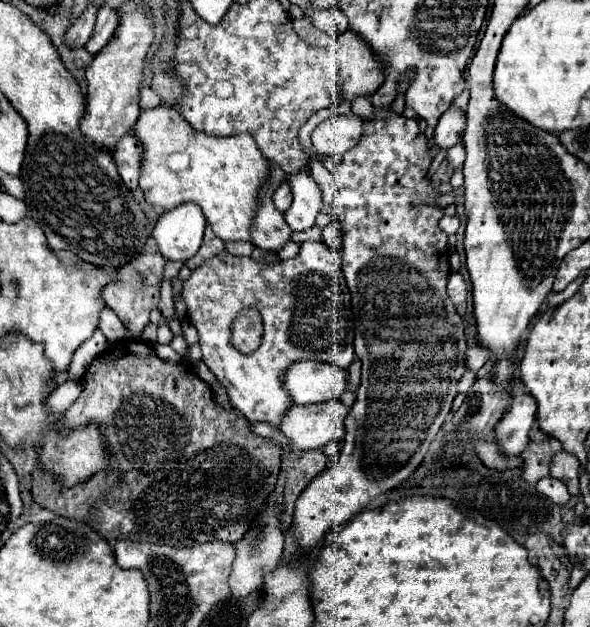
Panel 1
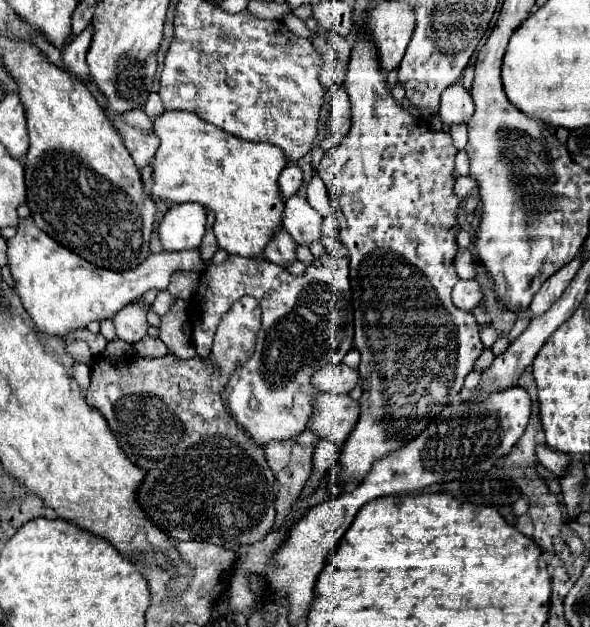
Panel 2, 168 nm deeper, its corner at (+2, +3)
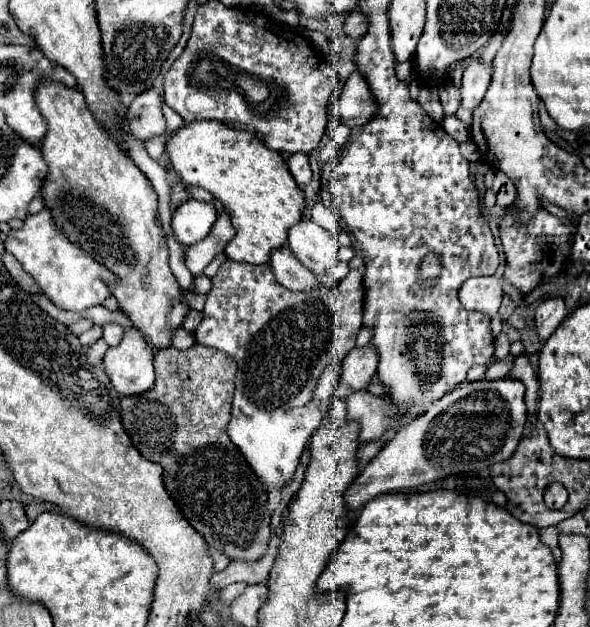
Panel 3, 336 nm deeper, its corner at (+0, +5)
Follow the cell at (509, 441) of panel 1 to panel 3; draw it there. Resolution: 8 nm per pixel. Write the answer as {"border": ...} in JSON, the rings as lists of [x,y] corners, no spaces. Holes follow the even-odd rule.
{"border":[[[518,379],[474,381],[458,385],[454,391],[438,399],[426,413],[408,421],[396,431],[394,439],[368,463],[368,469],[356,477],[346,491],[350,509],[360,509],[376,495],[412,489],[428,481],[444,479],[458,471],[474,471],[492,467],[514,455],[526,425],[526,387]],[[450,441],[450,447],[446,443]]]}

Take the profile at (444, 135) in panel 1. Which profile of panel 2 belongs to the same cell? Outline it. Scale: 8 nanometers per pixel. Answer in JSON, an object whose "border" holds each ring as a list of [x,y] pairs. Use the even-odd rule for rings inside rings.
{"border":[[[462,83],[448,87],[440,99],[438,117],[446,127],[452,125],[466,125],[474,113],[474,103],[470,93],[462,87]]]}

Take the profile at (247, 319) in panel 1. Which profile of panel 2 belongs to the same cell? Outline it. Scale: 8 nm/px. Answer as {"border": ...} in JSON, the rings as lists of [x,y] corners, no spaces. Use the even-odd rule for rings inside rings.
{"border":[[[242,297],[238,299],[230,311],[222,317],[222,323],[220,323],[220,331],[214,339],[214,351],[212,351],[212,357],[208,359],[178,359],[174,355],[166,355],[166,357],[156,357],[156,359],[148,359],[148,357],[134,357],[134,359],[112,359],[112,357],[100,357],[96,363],[94,363],[94,369],[92,369],[92,385],[88,387],[86,391],[86,401],[88,405],[92,405],[94,409],[98,409],[102,413],[102,417],[106,419],[108,427],[116,433],[118,437],[118,443],[124,451],[124,455],[136,465],[140,467],[146,475],[150,477],[144,477],[144,481],[140,483],[138,491],[136,491],[136,501],[140,505],[140,509],[144,511],[144,515],[158,527],[162,529],[170,539],[174,541],[188,541],[188,539],[194,539],[194,541],[208,541],[208,543],[216,543],[216,545],[224,545],[232,551],[238,549],[238,545],[252,545],[256,541],[262,541],[268,533],[268,529],[274,525],[274,473],[272,469],[268,467],[268,461],[264,457],[264,449],[258,447],[244,431],[240,431],[238,423],[232,419],[232,415],[228,413],[228,409],[224,407],[224,401],[222,401],[222,391],[224,391],[224,385],[230,377],[230,373],[238,367],[238,365],[244,365],[252,355],[254,355],[254,347],[256,347],[256,335],[260,331],[260,317],[262,317],[262,311],[260,311],[260,305],[254,297]],[[212,365],[216,365],[220,371],[212,371]]]}

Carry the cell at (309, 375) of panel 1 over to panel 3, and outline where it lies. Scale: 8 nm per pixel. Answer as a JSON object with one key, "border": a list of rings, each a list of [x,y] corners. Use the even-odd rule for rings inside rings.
{"border":[[[368,343],[364,347],[354,347],[344,363],[342,363],[342,375],[340,381],[350,385],[352,389],[366,389],[370,379],[376,375],[378,369],[378,353],[376,349]]]}

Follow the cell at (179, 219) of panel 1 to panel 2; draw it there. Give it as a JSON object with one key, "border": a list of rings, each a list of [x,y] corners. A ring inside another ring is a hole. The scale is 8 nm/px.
{"border":[[[180,203],[170,207],[158,225],[164,251],[198,249],[206,231],[206,209],[200,203]]]}

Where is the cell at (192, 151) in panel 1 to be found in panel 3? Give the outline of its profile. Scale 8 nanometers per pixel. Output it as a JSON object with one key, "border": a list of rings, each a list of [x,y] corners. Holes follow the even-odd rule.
{"border":[[[194,121],[170,135],[166,153],[170,165],[186,185],[194,185],[210,191],[232,213],[232,225],[238,233],[224,249],[224,253],[230,259],[246,261],[246,263],[268,263],[272,251],[286,245],[290,227],[302,221],[306,209],[304,191],[294,181],[292,173],[286,171],[286,161],[282,159],[282,155],[268,149],[264,143],[260,143],[260,139],[254,133],[226,127],[224,123],[218,121]]]}

